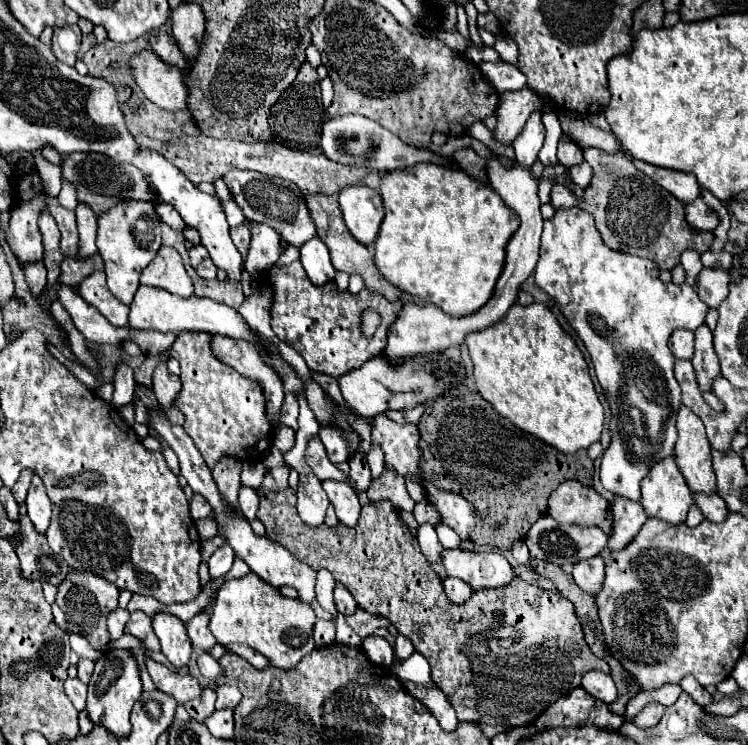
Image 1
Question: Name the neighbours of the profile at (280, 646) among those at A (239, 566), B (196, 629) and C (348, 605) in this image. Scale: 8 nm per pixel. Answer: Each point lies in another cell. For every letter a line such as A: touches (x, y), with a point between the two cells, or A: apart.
A: touches (238, 577)
B: touches (210, 628)
C: apart

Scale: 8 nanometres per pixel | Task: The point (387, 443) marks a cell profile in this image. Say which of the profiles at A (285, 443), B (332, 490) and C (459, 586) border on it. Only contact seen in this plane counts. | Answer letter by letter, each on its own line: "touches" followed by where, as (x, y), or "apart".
A: apart
B: apart
C: apart

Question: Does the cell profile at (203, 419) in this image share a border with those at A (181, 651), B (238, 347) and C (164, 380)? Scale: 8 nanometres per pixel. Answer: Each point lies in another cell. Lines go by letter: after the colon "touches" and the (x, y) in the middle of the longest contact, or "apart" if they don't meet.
A: apart
B: touches (242, 375)
C: touches (179, 390)

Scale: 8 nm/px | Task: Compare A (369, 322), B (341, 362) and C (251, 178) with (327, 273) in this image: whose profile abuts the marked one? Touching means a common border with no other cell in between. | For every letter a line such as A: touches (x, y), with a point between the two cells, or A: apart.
A: apart
B: touches (310, 279)
C: touches (307, 241)

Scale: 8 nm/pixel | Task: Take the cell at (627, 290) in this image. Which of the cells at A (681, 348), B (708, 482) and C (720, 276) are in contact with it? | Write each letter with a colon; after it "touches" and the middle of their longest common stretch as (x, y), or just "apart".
A: touches (670, 336)
B: touches (676, 428)
C: touches (702, 300)

